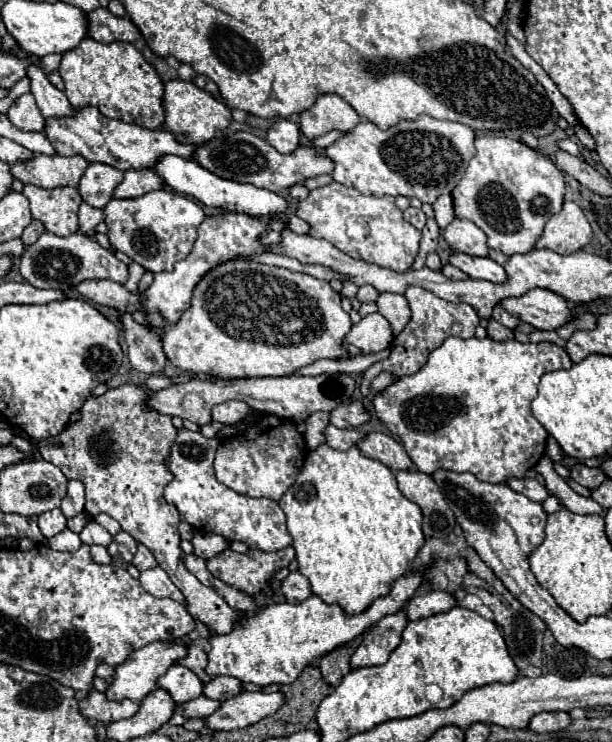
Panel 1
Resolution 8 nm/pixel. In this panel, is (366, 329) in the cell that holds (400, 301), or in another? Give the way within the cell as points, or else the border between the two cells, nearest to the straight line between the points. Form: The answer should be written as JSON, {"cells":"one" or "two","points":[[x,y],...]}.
{"cells":"two","points":[[378,311],[379,314],[382,314],[389,320],[395,335]]}

